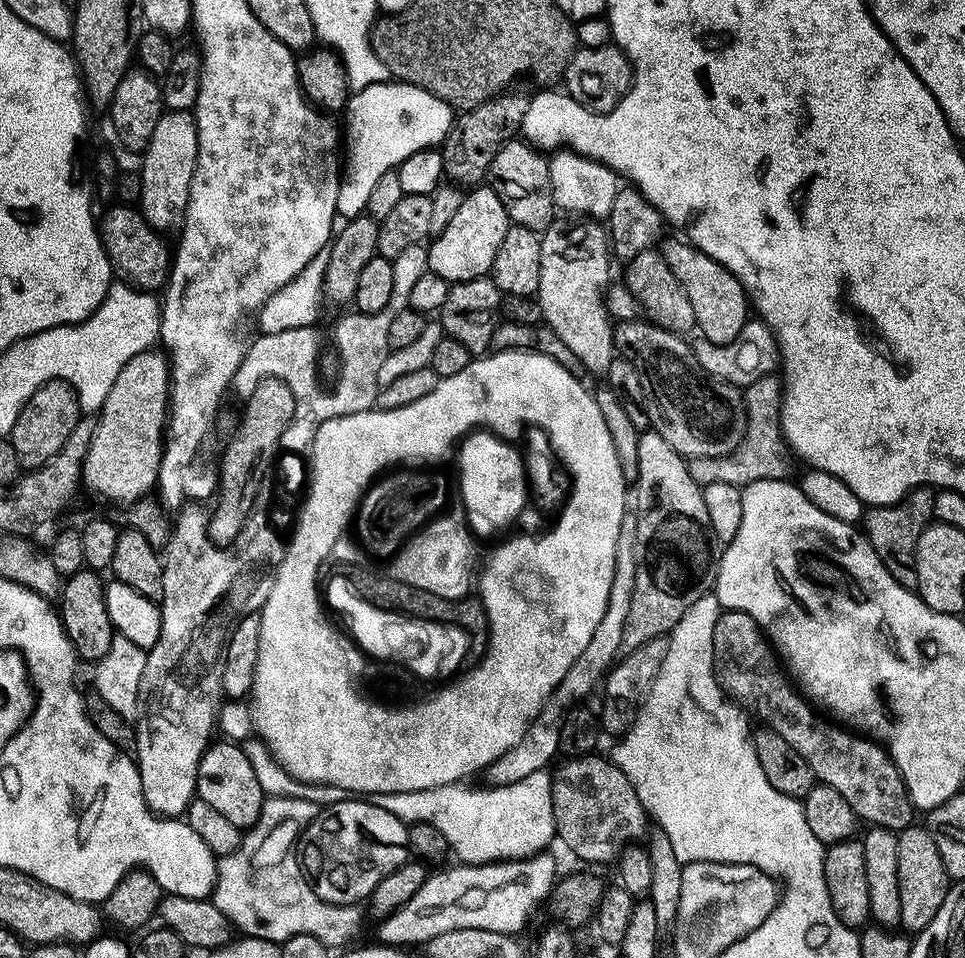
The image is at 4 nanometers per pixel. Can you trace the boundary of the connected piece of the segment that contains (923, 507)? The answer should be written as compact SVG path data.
M925 486L911 492L902 502L885 508L869 507L865 511L862 521L862 531L867 536L870 546L882 558L886 570L894 574L894 578L902 586L913 590L919 589L918 574L916 573L916 555L918 554L918 542L922 534L936 520L934 514L934 502L936 492Z

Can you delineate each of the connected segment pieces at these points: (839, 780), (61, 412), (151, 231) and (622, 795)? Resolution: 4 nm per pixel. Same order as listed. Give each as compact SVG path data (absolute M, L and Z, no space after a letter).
M725 611L720 615L714 630L714 654L716 675L725 693L745 713L756 715L763 727L782 734L782 738L806 758L806 766L817 781L825 788L838 790L865 825L897 834L913 827L912 799L888 751L871 738L823 720L821 713L798 691L768 637L750 614Z
M55 380L42 390L36 391L34 398L26 404L19 415L10 437L23 471L36 471L57 457L81 419L82 402L79 393L68 384Z
M115 206L104 216L104 221L99 221L100 240L104 243L104 249L108 255L108 260L112 263L113 273L121 281L127 282L133 288L139 288L145 292L153 294L159 293L167 285L169 275L172 271L173 257L170 252L164 249L161 233L148 225L148 220L143 211L132 206Z
M600 754L568 758L560 769L555 769L552 778L554 794L554 818L559 843L564 843L574 855L588 864L615 865L620 856L632 845L643 841L649 835L650 813L642 806L630 778L611 759L603 760Z

